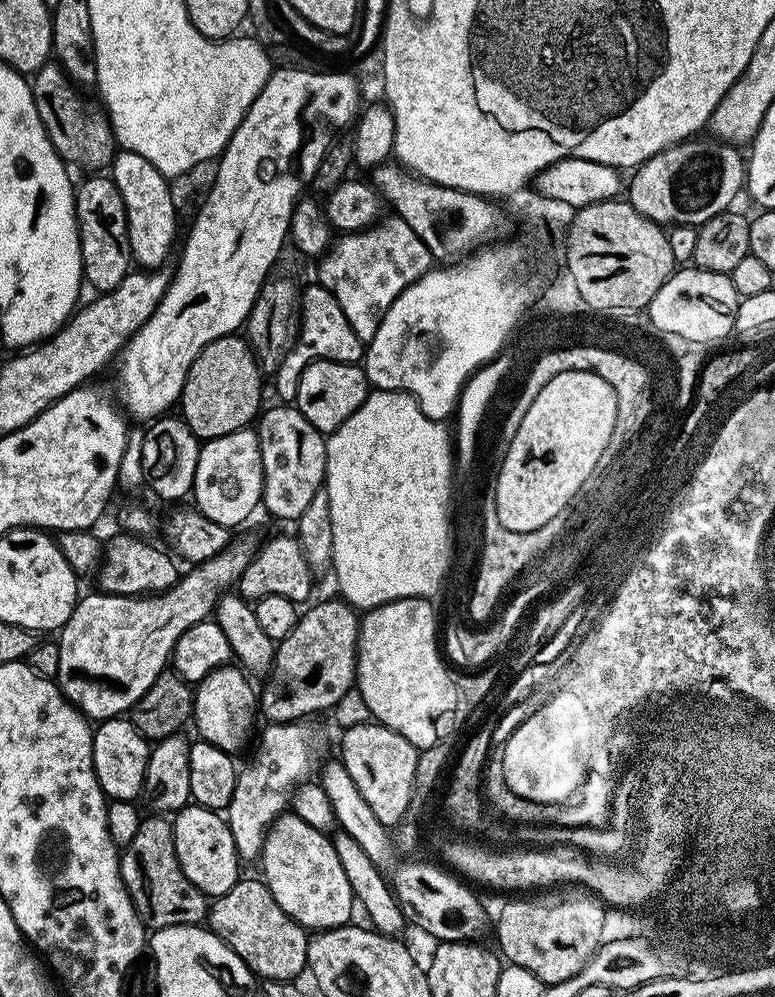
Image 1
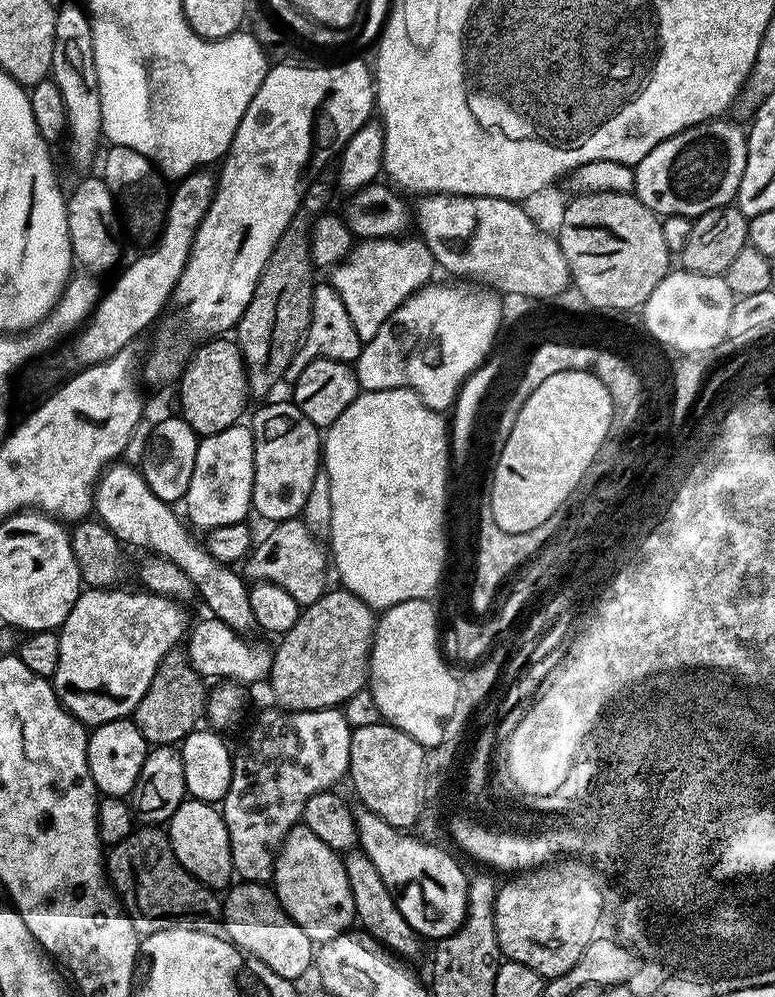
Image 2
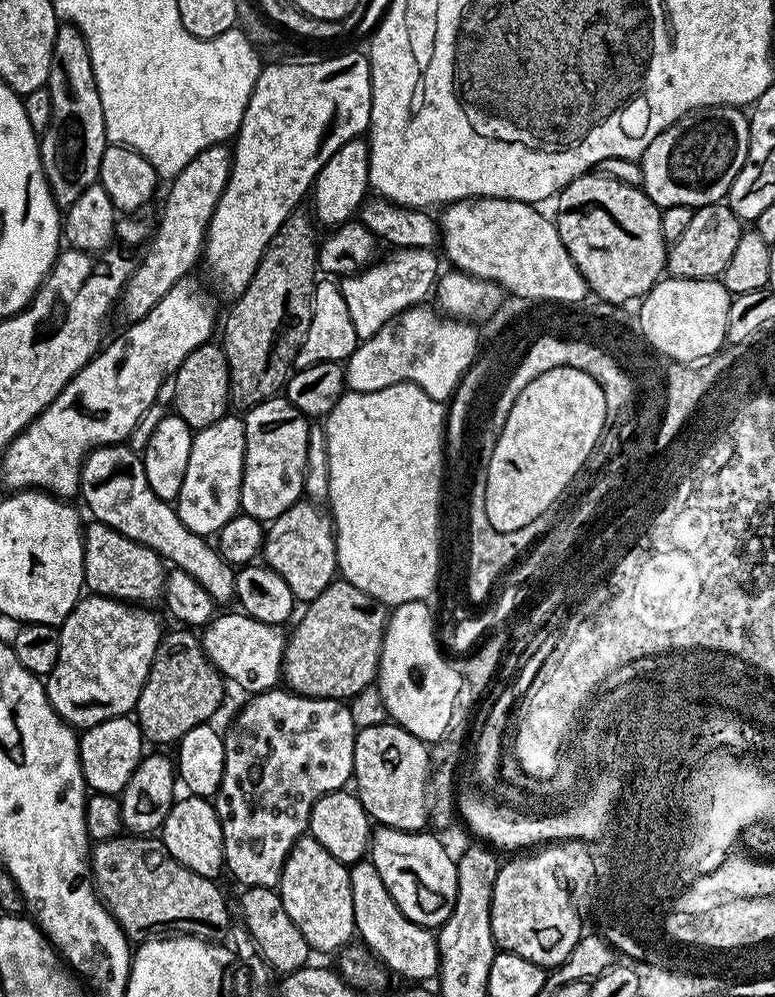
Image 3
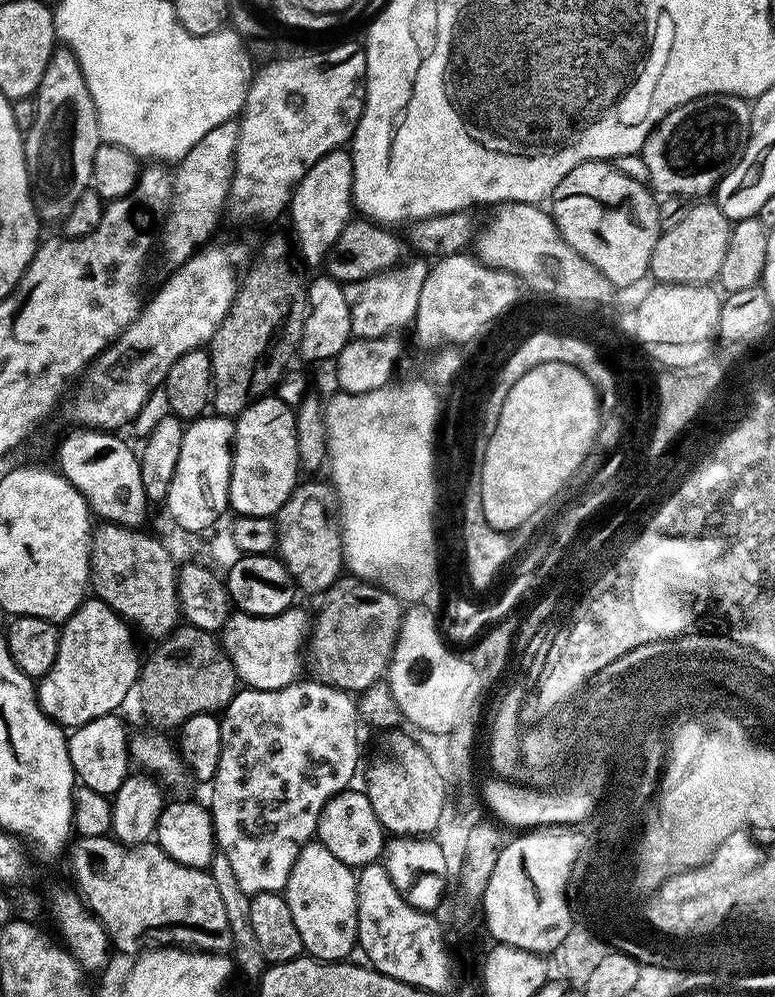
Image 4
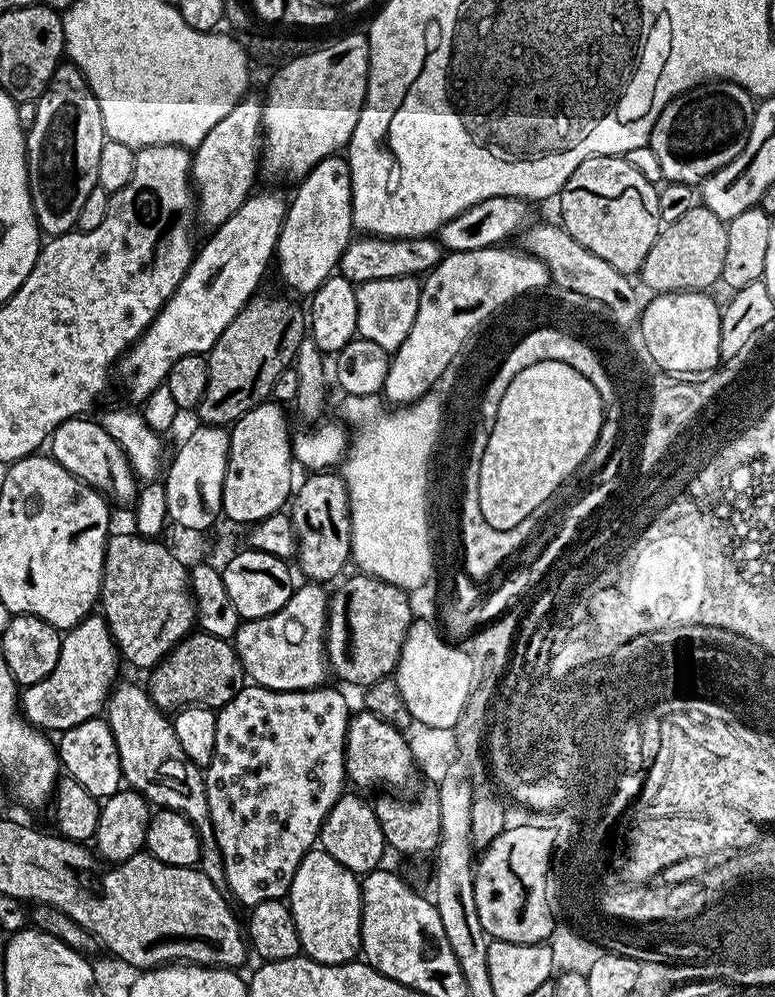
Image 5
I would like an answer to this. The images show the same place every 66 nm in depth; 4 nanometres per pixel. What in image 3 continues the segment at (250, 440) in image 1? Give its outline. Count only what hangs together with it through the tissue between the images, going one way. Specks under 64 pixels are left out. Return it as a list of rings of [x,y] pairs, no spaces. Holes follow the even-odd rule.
[[[238,415],[223,416],[218,422],[199,429],[193,435],[190,446],[190,460],[182,478],[180,493],[176,496],[174,507],[188,529],[205,538],[219,533],[230,518],[240,512],[240,491],[244,473],[246,454],[246,430],[244,421]]]

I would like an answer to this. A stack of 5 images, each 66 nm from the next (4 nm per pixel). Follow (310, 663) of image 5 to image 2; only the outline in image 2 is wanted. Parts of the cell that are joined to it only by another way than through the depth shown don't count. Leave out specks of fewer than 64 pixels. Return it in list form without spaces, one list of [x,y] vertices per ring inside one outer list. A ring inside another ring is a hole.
[[[215,618],[207,619],[200,620],[197,624],[195,621],[186,636],[186,655],[195,672],[201,678],[221,676],[221,681],[235,682],[240,686],[256,684],[259,680],[261,683],[272,668],[273,649],[264,644],[252,645],[248,638],[226,626],[226,622]]]

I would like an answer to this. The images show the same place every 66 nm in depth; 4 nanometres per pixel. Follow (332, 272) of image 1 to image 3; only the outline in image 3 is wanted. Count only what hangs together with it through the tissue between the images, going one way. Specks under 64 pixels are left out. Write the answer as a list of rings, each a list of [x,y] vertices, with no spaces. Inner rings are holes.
[[[397,248],[389,251],[389,256],[377,259],[370,267],[357,276],[345,276],[339,281],[342,298],[350,309],[350,322],[354,322],[357,341],[369,340],[386,322],[390,322],[399,312],[425,303],[436,287],[441,275],[441,257],[430,248]]]

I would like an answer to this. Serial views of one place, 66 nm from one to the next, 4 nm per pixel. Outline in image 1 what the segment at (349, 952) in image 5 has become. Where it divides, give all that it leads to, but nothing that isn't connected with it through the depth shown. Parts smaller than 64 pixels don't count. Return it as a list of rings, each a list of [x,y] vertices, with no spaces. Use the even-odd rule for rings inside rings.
[[[285,814],[272,823],[264,839],[264,849],[260,851],[258,864],[259,867],[264,867],[262,876],[270,894],[274,894],[274,902],[278,902],[278,906],[282,906],[287,916],[296,921],[301,928],[323,930],[342,927],[349,923],[353,899],[352,887],[350,878],[346,878],[342,870],[342,862],[338,862],[335,843],[325,833],[314,830],[314,826],[306,826],[302,818],[298,818],[295,814]]]

